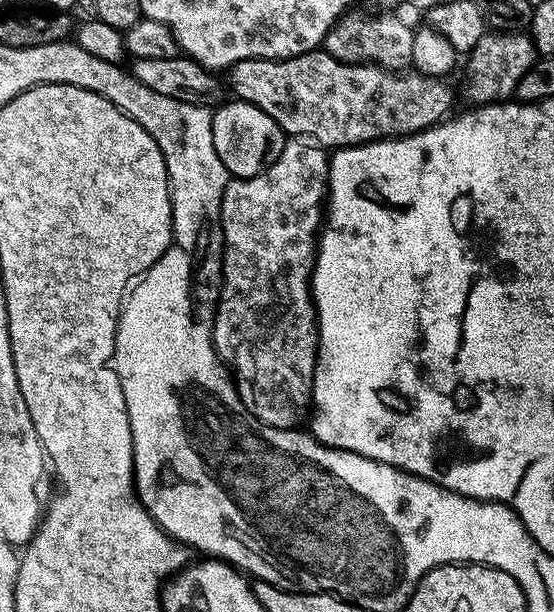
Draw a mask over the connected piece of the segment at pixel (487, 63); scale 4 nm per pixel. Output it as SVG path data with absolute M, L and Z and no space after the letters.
M486 32L482 36L482 40L478 40L478 44L474 44L474 48L468 51L466 61L468 61L468 67L464 70L462 98L465 98L472 106L486 106L490 102L503 102L511 99L518 88L518 80L522 80L522 76L526 76L526 72L530 72L532 65L538 61L538 55L536 46L527 33Z

